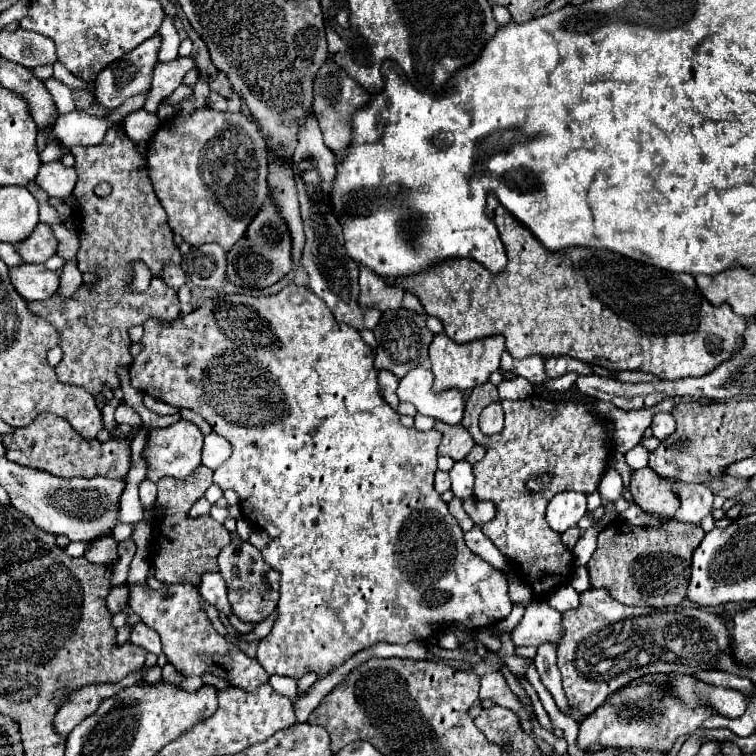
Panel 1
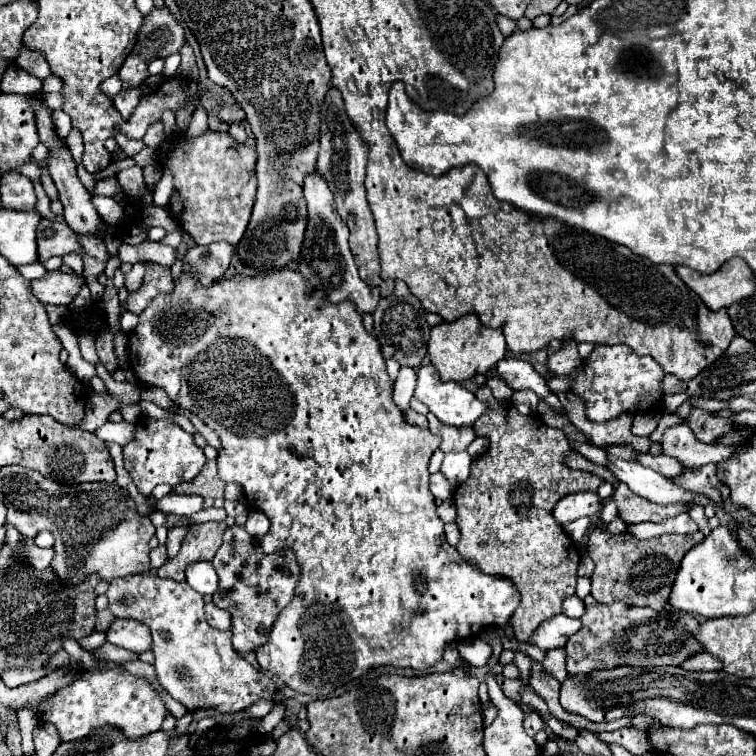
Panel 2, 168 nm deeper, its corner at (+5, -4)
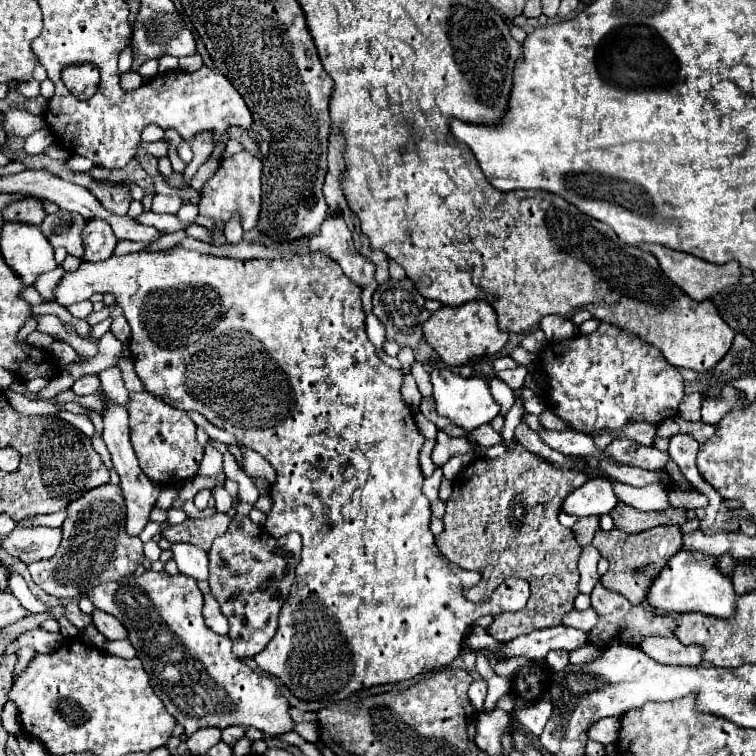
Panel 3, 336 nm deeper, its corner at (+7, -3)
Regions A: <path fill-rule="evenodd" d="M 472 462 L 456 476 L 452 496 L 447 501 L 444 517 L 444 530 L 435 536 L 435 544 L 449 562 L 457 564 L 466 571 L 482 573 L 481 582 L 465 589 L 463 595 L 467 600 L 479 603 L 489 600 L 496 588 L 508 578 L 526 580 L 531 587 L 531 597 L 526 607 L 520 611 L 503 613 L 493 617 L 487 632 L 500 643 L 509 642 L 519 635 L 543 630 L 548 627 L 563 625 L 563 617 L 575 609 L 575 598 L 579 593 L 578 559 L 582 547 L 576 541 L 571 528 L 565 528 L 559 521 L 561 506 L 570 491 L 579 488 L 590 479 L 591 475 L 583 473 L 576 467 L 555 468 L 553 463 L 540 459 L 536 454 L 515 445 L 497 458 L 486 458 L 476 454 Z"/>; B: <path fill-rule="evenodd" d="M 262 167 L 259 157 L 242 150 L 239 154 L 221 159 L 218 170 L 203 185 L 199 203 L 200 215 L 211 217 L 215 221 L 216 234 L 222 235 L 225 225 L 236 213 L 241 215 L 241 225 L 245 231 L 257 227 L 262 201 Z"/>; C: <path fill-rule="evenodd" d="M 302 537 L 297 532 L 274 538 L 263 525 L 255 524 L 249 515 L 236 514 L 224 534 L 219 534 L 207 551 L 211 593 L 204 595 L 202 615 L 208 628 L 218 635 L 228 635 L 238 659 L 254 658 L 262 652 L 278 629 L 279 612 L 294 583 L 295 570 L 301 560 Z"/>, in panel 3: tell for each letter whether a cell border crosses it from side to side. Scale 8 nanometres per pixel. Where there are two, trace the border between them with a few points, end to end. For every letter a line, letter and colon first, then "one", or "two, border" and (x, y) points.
A: one
B: one
C: two, border (211, 592), (219, 604), (221, 613), (227, 620), (227, 634)

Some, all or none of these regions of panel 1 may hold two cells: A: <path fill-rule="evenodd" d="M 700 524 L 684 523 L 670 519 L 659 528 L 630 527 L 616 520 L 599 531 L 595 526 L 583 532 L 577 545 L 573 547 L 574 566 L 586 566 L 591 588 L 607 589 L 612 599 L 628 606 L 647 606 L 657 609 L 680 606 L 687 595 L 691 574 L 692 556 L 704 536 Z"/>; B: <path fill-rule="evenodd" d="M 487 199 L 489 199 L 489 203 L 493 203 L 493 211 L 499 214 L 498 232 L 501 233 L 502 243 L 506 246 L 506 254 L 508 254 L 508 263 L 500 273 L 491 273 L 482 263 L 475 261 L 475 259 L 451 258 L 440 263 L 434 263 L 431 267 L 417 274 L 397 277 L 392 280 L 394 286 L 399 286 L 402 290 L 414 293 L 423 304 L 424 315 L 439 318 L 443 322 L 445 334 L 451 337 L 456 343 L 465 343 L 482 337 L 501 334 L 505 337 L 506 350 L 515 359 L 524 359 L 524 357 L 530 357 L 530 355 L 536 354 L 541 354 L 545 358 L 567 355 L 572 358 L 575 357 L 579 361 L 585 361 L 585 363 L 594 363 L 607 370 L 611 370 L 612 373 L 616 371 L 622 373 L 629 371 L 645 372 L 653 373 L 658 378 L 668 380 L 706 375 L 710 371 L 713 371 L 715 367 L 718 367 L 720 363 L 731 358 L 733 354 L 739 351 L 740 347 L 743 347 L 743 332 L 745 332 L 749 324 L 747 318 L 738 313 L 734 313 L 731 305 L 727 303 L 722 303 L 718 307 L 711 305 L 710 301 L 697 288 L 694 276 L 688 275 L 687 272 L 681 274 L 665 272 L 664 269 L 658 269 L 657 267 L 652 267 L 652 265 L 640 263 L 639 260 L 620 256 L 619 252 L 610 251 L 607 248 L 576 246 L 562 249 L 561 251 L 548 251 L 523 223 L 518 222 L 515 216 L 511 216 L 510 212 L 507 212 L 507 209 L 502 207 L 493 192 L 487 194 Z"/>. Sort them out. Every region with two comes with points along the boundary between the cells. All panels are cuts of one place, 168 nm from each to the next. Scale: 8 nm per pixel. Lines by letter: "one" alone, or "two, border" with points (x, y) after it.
A: two, border (600, 531), (596, 537), (594, 550), (586, 565)
B: one

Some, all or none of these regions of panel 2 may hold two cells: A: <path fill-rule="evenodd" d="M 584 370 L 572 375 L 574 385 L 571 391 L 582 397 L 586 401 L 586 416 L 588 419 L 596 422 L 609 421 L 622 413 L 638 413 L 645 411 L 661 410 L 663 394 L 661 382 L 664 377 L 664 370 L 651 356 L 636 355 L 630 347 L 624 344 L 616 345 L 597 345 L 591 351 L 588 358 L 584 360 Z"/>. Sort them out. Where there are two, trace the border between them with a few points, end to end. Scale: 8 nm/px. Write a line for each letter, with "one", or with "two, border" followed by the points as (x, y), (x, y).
A: one

